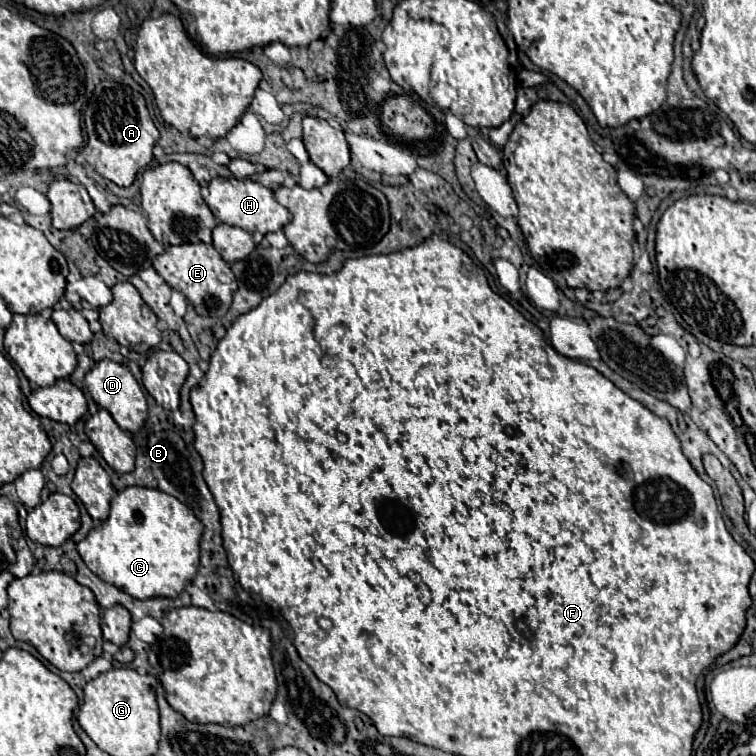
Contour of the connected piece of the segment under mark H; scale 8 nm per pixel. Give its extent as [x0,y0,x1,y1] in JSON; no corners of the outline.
[205,178,291,234]

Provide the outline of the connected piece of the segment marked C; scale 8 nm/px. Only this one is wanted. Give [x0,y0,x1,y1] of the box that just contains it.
[77,486,201,600]

